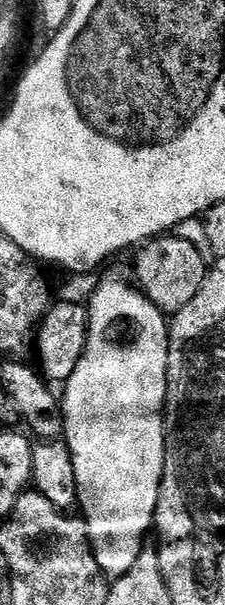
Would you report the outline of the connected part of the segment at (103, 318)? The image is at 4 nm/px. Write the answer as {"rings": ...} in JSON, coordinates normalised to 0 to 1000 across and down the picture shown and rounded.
{"rings":[[[471,460],[422,476],[418,488],[404,489],[400,499],[391,498],[400,527],[391,529],[391,562],[373,575],[373,588],[356,588],[356,602],[338,602],[338,615],[320,615],[320,621],[284,635],[293,653],[276,651],[267,658],[276,686],[289,691],[284,729],[311,744],[320,774],[338,780],[356,850],[382,864],[400,896],[418,902],[427,932],[444,932],[444,939],[489,959],[551,952],[582,942],[587,932],[604,932],[604,926],[622,926],[622,912],[644,898],[631,894],[644,893],[649,881],[671,881],[684,868],[684,848],[720,798],[729,747],[738,745],[729,673],[738,668],[738,623],[747,621],[747,569],[756,567],[747,526],[693,509],[693,502],[676,502],[676,496],[649,493],[609,471],[564,466],[542,460]]]}

